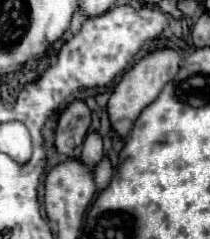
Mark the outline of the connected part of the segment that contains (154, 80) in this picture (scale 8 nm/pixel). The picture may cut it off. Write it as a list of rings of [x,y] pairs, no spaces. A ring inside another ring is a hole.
[[[160,47],[160,49],[154,49],[154,51],[148,51],[138,63],[134,63],[124,75],[122,79],[118,81],[114,93],[110,95],[108,99],[108,115],[110,115],[110,123],[114,127],[114,131],[118,135],[128,135],[136,117],[142,113],[144,107],[148,107],[156,97],[158,93],[162,91],[162,87],[172,81],[172,77],[178,73],[178,67],[180,67],[180,55],[170,49],[170,47]]]

